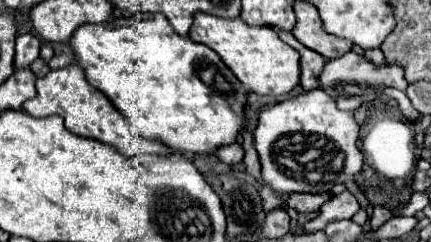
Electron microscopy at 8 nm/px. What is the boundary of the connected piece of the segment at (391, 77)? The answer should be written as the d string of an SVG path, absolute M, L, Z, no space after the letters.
M348 51L342 57L326 61L322 73L318 75L318 83L320 83L320 89L326 91L336 101L336 105L344 111L354 111L364 101L370 101L372 97L376 97L380 93L380 87L384 87L384 85L396 87L400 91L406 91L406 87L408 87L402 67L394 67L394 65L378 67L354 51Z

